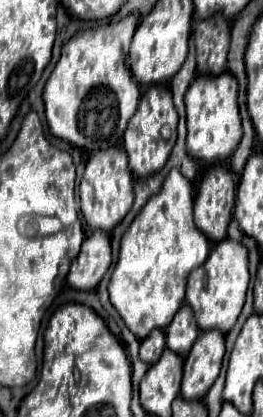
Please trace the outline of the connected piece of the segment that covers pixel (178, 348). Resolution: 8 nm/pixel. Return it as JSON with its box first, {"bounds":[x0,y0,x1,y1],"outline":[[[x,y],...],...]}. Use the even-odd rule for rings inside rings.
{"bounds":[166,305,198,357],"outline":[[[182,305],[182,309],[174,315],[172,323],[166,327],[166,347],[170,347],[174,353],[186,357],[190,347],[194,345],[198,337],[198,325],[194,321],[194,313],[190,305]]]}

